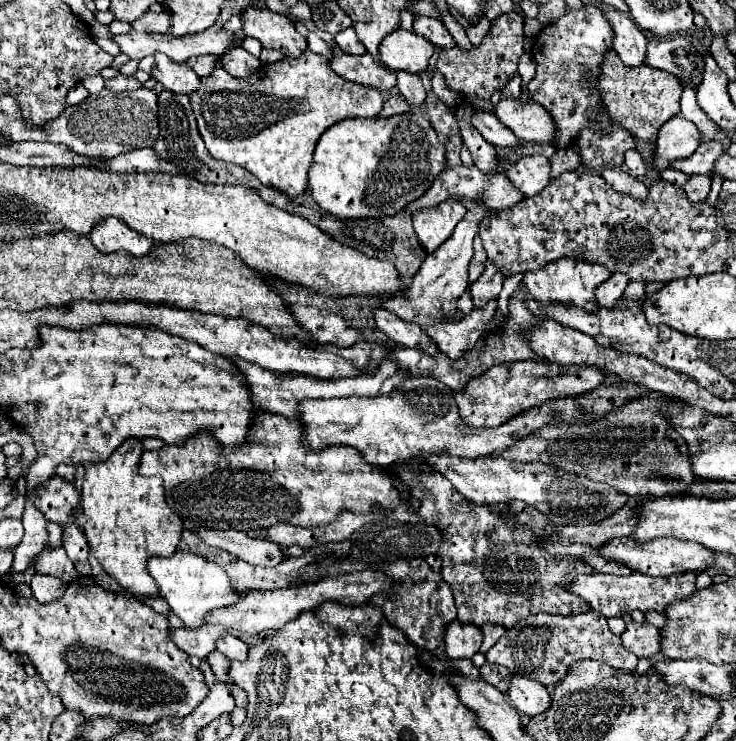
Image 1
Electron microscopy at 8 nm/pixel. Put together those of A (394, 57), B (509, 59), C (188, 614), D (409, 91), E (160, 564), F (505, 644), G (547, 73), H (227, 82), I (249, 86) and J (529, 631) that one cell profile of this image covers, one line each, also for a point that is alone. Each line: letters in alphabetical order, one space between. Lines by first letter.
A
B
C E
D
F J
G
H I

